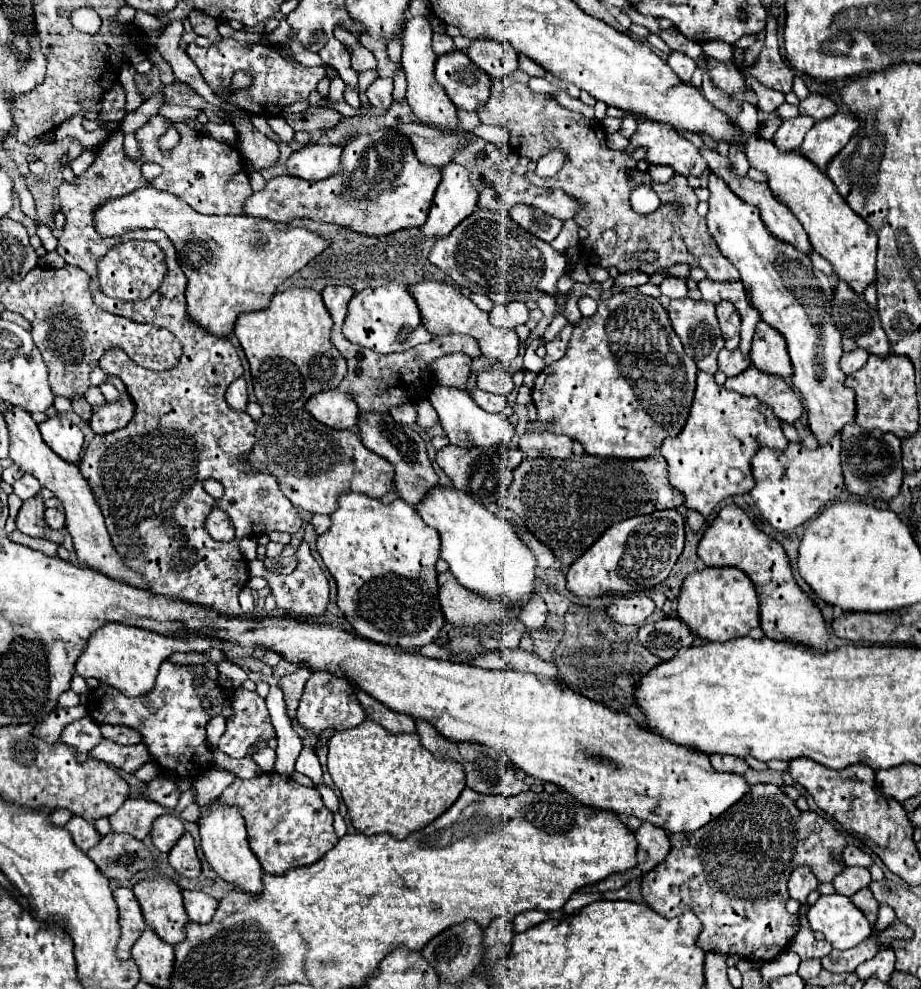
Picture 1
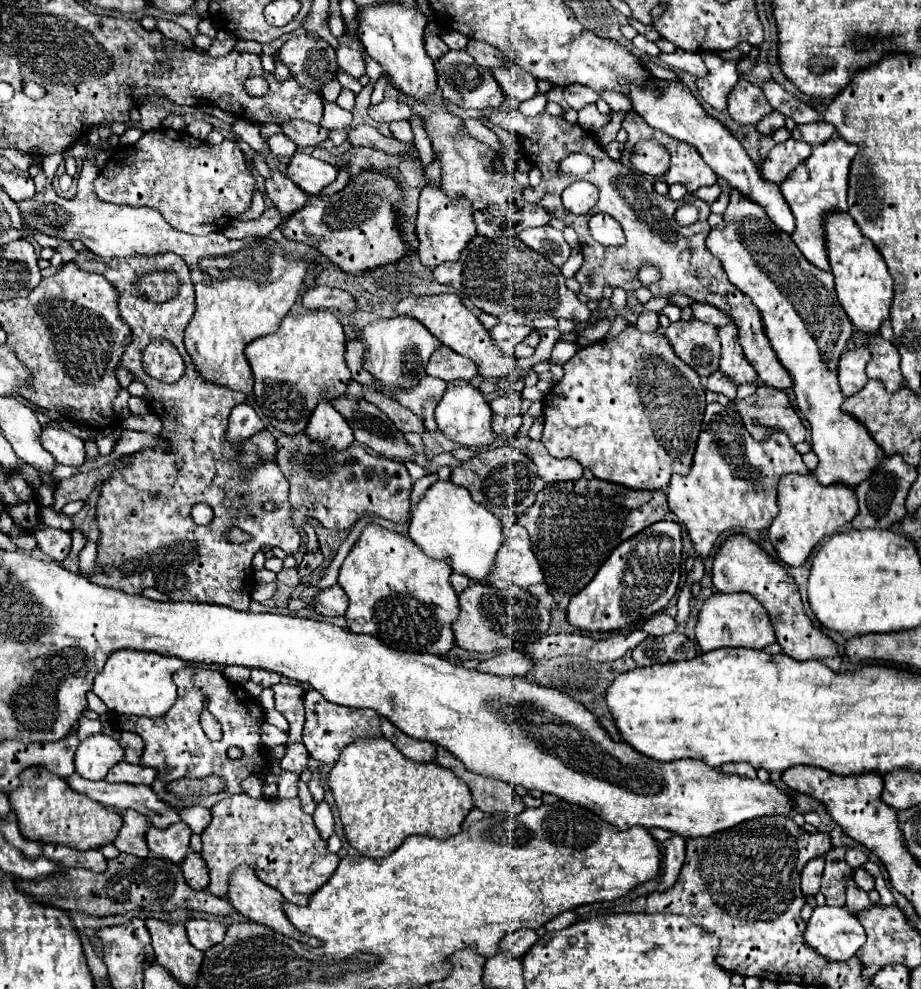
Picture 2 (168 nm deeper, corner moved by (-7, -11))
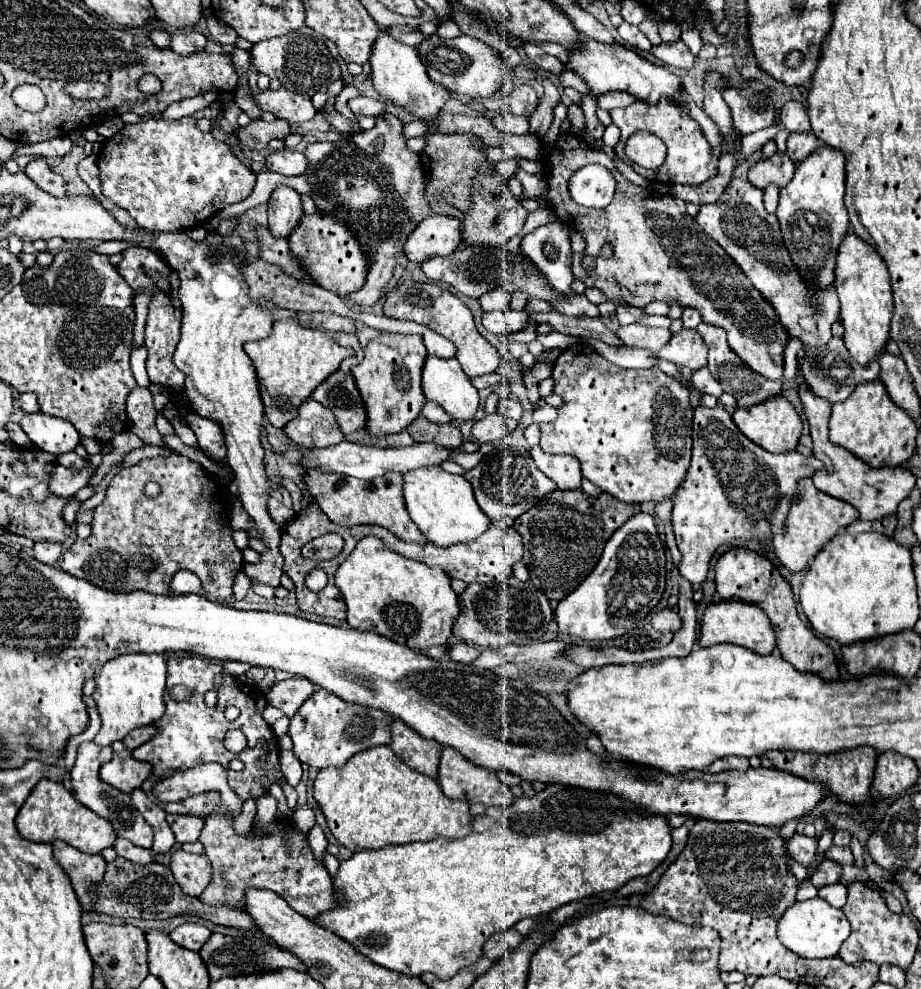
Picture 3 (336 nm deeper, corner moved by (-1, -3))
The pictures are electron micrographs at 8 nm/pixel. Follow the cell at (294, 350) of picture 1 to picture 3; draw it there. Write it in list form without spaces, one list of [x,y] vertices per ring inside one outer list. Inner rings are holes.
[[[292,317],[274,321],[272,333],[266,339],[246,343],[244,351],[256,367],[264,413],[274,427],[284,427],[292,421],[298,415],[302,401],[308,399],[324,379],[338,371],[342,359],[354,355],[352,349],[338,345],[338,341],[330,337],[330,331],[306,327]]]

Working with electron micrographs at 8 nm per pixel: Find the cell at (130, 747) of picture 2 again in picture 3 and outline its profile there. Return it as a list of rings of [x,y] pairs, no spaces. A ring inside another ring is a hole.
[[[146,725],[146,727],[138,727],[138,729],[134,729],[134,731],[130,731],[124,739],[122,739],[122,743],[124,743],[124,747],[126,749],[130,749],[130,751],[134,751],[136,747],[140,747],[142,743],[146,743],[152,735],[154,735],[154,725]]]

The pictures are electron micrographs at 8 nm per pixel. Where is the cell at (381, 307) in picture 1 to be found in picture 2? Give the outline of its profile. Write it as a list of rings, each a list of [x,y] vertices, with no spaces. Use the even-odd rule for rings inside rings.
[[[390,317],[380,319],[364,327],[362,341],[366,345],[364,351],[364,369],[376,379],[378,387],[386,391],[394,389],[414,389],[422,377],[426,377],[426,365],[430,355],[442,343],[426,331],[416,319],[410,317]]]

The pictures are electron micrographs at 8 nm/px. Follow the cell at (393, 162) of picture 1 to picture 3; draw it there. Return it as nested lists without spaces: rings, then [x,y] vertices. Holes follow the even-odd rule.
[[[320,211],[304,215],[296,229],[290,233],[288,241],[290,251],[294,251],[294,255],[298,255],[298,259],[310,267],[310,271],[314,271],[314,279],[318,279],[320,287],[330,289],[336,295],[346,295],[358,291],[364,285],[370,269],[370,257],[362,249],[354,231],[340,219],[334,219],[332,215]]]

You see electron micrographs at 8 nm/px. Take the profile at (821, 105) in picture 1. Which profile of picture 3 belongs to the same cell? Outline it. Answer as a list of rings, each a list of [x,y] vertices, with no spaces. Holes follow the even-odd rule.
[[[802,131],[802,133],[790,133],[788,137],[788,155],[800,163],[818,147],[818,137],[812,131]]]

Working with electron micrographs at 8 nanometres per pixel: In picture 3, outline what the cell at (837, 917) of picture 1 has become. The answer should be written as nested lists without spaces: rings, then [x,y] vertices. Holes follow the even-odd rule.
[[[814,897],[808,901],[796,901],[778,923],[780,943],[806,959],[836,957],[842,943],[848,939],[848,935],[850,935],[850,923],[842,913],[842,909],[830,907],[830,903],[826,903],[820,897]]]

